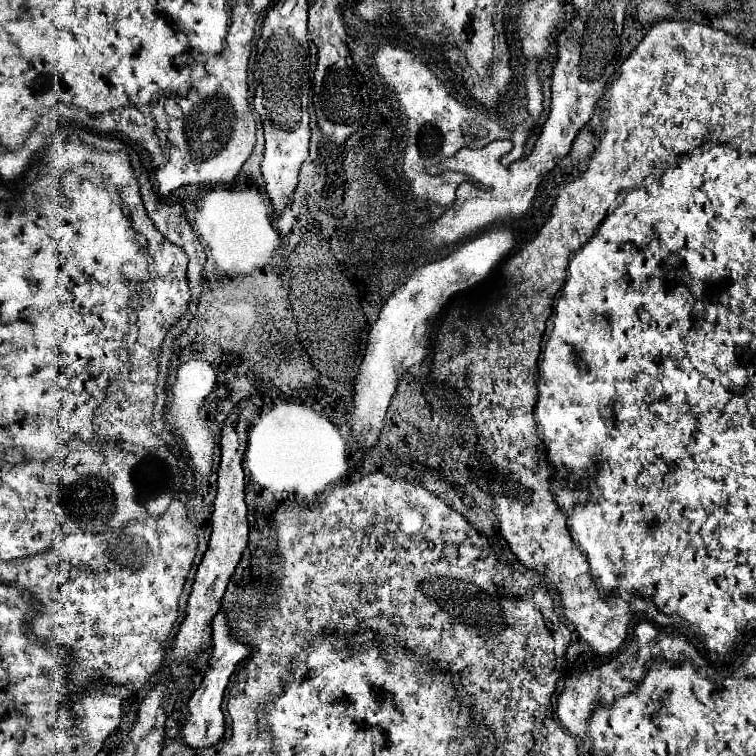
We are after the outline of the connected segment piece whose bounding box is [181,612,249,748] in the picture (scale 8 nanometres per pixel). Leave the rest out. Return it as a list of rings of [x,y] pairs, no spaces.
[[[219,612],[213,618],[211,626],[213,626],[213,652],[209,658],[209,670],[205,672],[201,686],[193,692],[193,696],[187,704],[187,708],[189,708],[187,718],[181,726],[181,738],[189,748],[207,748],[207,746],[213,746],[215,742],[221,740],[221,736],[225,732],[225,716],[221,712],[223,694],[225,694],[225,688],[227,688],[229,678],[235,672],[237,664],[249,656],[249,646],[237,642],[231,636],[231,630],[229,630],[229,624],[227,624],[227,618],[223,612]]]

